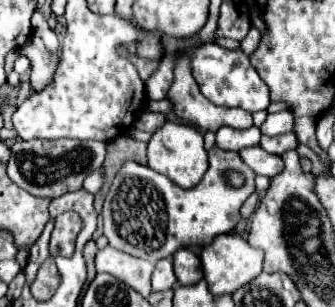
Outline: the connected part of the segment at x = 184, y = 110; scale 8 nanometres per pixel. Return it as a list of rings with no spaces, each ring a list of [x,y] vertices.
[[[186,58],[176,66],[174,82],[172,82],[166,98],[170,100],[172,110],[180,120],[184,120],[200,130],[216,132],[222,126],[240,128],[240,130],[252,126],[250,112],[246,112],[242,108],[216,106],[198,92],[198,86],[192,84],[192,74],[190,74]]]

